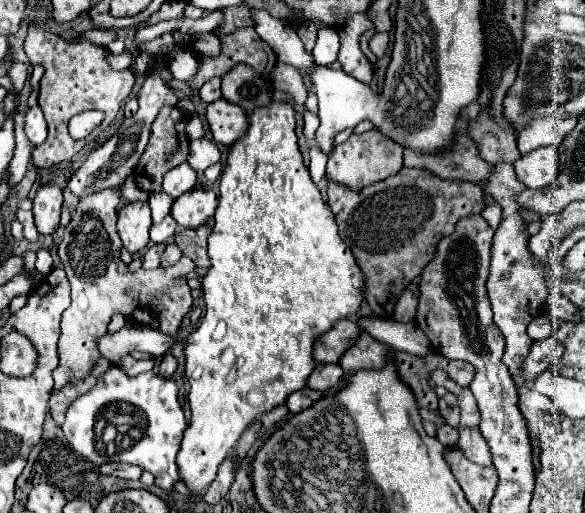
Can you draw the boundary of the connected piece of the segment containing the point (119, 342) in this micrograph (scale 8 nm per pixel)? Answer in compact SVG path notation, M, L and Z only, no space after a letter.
M128 322L122 330L114 334L104 334L98 338L98 350L104 358L108 358L112 364L118 364L124 356L128 356L132 350L147 352L156 358L170 351L178 338L172 338L168 334L162 334L160 330L154 330L144 324Z

